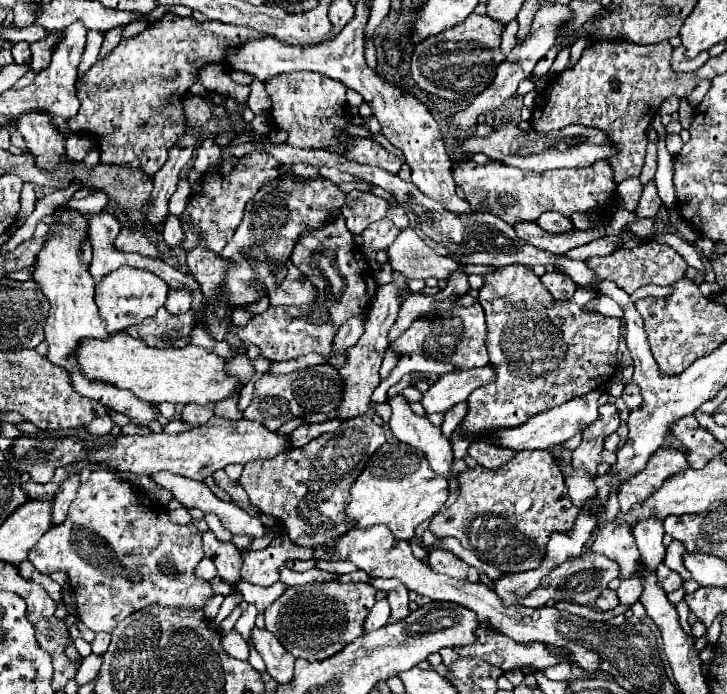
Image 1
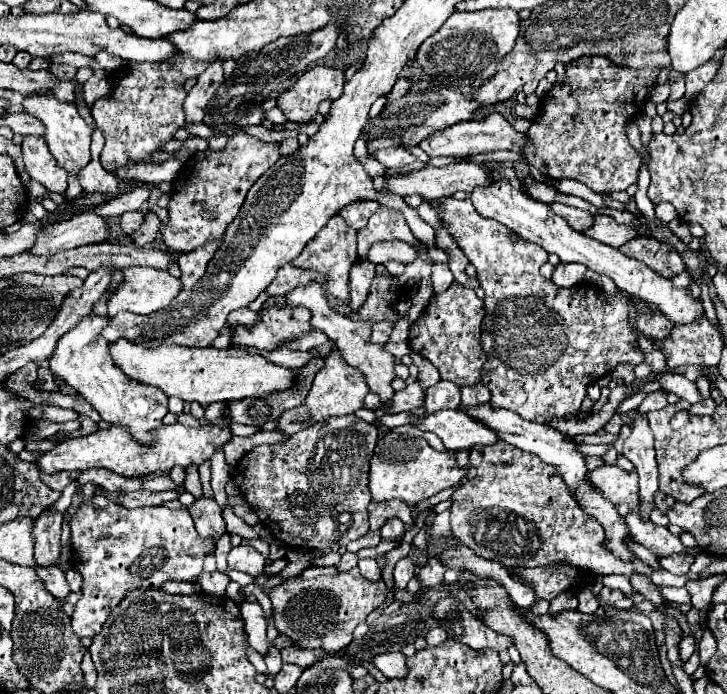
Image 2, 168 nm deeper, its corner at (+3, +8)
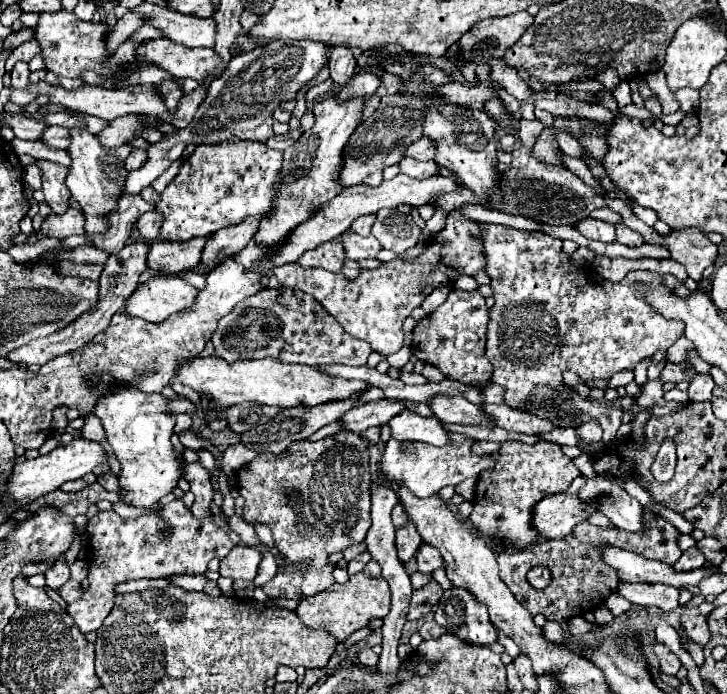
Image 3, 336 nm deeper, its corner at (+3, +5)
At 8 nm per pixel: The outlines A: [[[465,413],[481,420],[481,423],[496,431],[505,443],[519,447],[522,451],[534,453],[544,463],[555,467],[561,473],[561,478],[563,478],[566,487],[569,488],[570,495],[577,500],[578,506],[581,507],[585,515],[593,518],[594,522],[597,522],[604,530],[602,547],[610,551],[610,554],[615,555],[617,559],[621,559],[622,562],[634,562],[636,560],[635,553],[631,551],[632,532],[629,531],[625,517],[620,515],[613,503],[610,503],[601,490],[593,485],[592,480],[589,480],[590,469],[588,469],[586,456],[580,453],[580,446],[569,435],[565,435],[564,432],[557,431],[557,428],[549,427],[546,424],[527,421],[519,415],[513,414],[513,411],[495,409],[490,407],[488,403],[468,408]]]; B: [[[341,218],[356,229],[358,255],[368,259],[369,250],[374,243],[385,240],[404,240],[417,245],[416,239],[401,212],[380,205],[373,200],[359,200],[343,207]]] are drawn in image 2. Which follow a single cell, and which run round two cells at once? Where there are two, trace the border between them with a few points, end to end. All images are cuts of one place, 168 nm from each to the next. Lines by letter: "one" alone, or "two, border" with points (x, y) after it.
A: one
B: two, border (380, 205), (370, 215), (367, 222), (357, 231)

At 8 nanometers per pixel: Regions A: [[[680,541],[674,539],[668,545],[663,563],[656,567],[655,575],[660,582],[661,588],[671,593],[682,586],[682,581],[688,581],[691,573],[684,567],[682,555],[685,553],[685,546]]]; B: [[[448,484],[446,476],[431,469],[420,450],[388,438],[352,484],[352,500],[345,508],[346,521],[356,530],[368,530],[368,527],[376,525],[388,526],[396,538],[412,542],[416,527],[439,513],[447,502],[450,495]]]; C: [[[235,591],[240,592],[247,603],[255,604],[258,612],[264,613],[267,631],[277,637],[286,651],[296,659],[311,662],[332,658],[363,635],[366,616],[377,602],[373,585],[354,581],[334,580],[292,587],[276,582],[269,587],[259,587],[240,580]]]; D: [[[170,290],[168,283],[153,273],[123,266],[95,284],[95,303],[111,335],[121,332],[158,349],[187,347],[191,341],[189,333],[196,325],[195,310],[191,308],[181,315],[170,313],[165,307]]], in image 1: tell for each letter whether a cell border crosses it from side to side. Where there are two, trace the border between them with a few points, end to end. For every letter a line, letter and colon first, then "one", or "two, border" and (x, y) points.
A: two, border (663, 563), (675, 570), (683, 580)
B: one
C: two, border (287, 587), (275, 599), (262, 612)
D: two, border (164, 306), (140, 322), (126, 326), (121, 332)

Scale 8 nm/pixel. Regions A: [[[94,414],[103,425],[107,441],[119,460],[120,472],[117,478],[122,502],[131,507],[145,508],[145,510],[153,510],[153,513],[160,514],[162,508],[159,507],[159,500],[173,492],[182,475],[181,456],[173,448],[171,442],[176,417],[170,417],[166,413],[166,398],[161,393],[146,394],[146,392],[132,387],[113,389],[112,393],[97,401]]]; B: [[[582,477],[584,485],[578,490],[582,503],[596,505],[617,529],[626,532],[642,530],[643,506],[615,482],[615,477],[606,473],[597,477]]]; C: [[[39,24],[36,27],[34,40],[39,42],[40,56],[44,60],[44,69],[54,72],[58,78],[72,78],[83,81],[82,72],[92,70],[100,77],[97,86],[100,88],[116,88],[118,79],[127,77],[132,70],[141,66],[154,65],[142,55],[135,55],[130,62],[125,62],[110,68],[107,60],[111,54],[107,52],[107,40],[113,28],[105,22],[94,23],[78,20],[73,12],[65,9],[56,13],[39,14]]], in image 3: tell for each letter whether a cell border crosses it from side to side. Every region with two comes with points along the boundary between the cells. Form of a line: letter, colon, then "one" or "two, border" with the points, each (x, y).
A: one
B: one
C: one

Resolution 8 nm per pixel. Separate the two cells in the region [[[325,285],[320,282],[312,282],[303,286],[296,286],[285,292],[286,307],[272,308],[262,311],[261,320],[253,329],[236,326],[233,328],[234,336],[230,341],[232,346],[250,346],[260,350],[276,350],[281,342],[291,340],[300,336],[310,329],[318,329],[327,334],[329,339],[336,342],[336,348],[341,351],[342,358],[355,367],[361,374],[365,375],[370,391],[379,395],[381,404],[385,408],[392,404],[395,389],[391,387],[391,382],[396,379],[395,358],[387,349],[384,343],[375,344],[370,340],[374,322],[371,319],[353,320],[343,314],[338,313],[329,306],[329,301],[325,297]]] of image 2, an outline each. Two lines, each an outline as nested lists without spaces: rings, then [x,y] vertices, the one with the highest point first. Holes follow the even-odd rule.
[[[312,282],[303,286],[296,286],[285,292],[286,306],[303,307],[310,311],[311,328],[323,331],[329,339],[336,342],[336,348],[341,351],[342,358],[350,365],[355,367],[361,374],[365,375],[370,391],[379,395],[381,404],[385,408],[392,404],[395,389],[391,387],[391,382],[396,379],[395,358],[387,349],[384,343],[375,344],[370,340],[374,322],[371,319],[353,320],[343,314],[338,313],[329,306],[329,301],[325,297],[325,285],[320,282]]]
[[[303,307],[272,308],[262,311],[261,320],[253,329],[236,326],[232,346],[250,346],[260,350],[276,350],[281,342],[310,331],[310,311]]]

